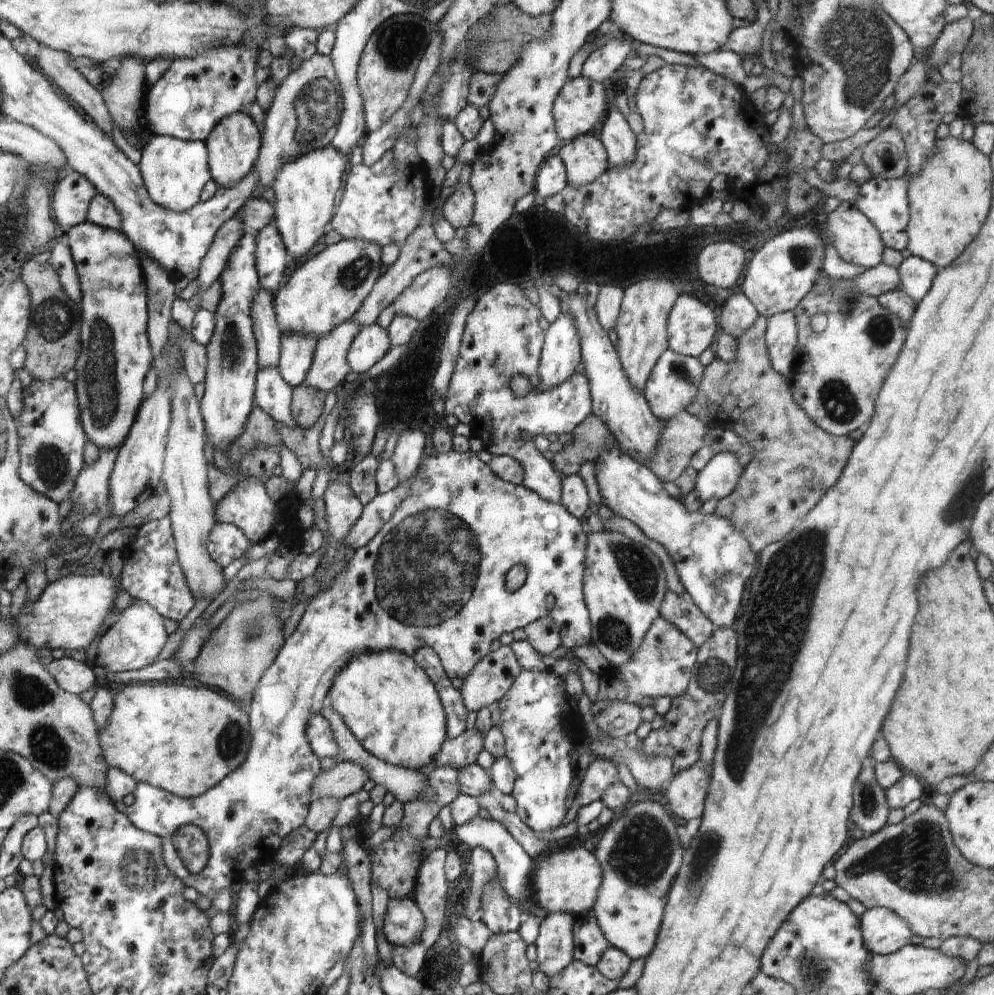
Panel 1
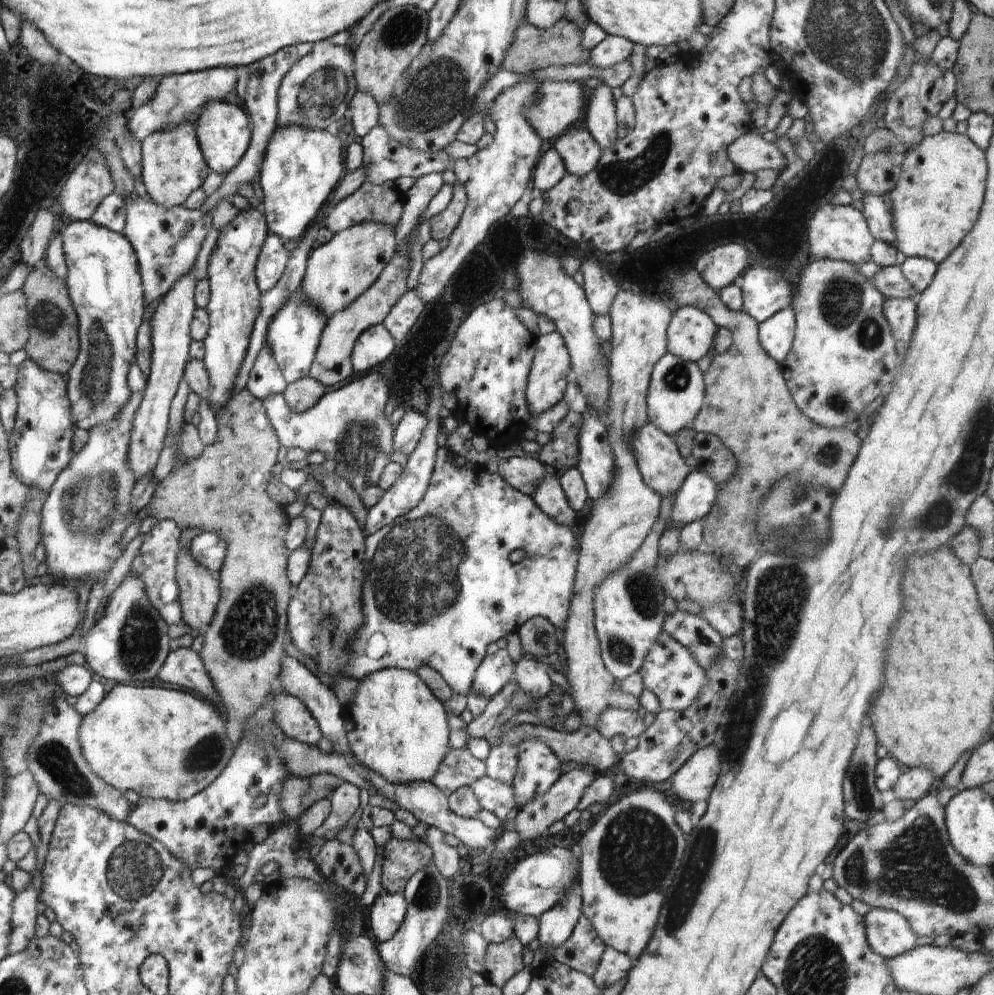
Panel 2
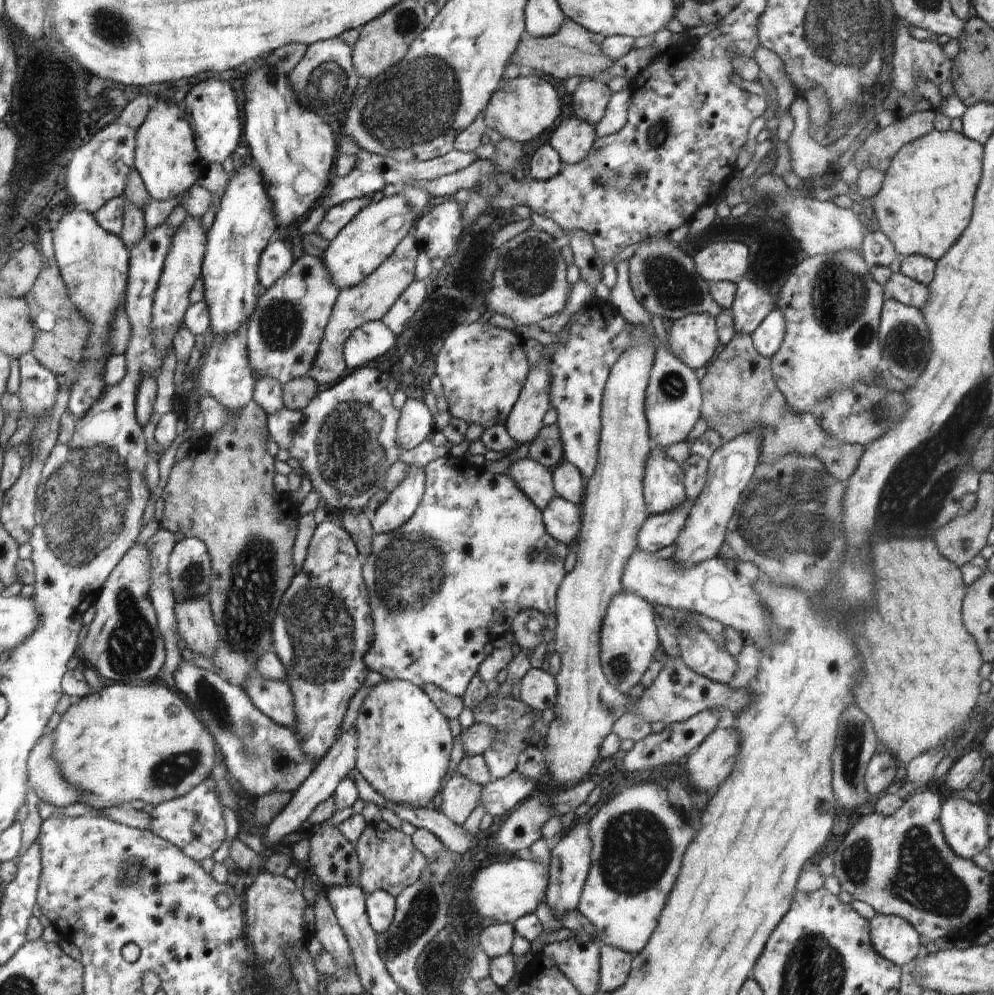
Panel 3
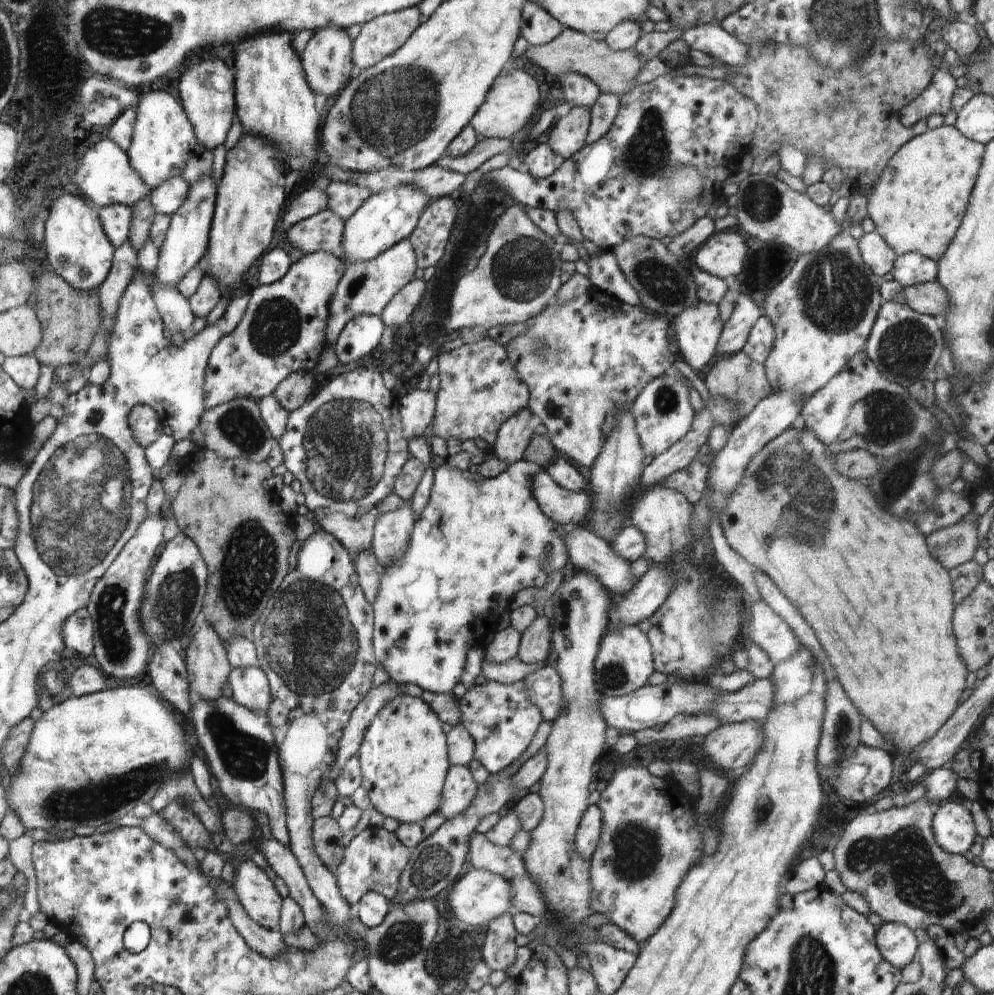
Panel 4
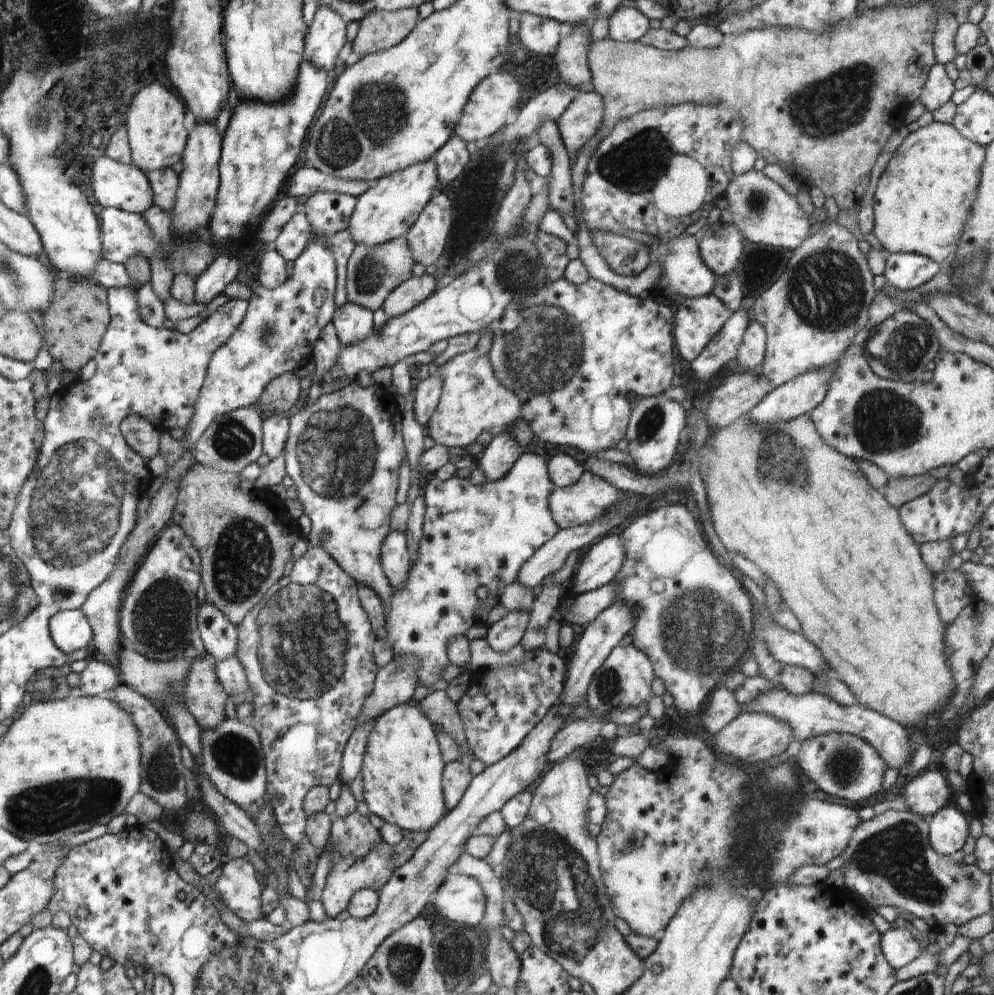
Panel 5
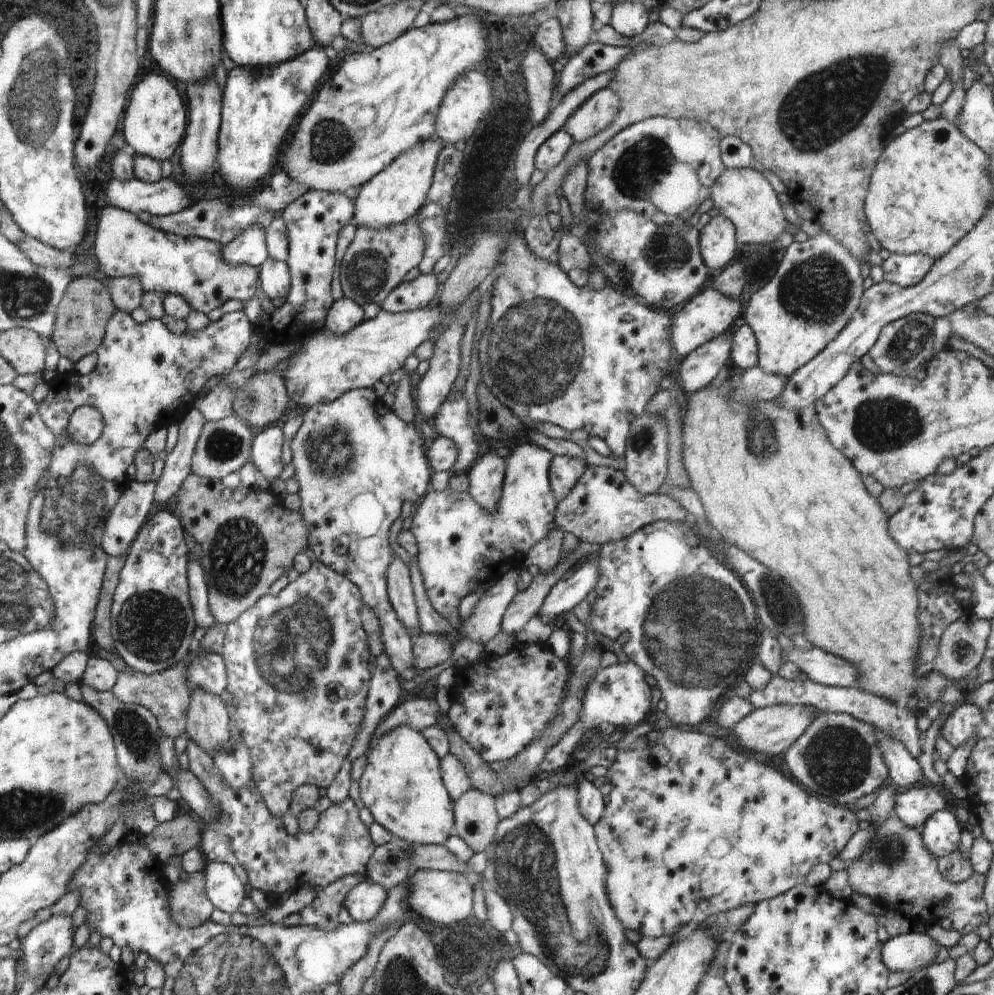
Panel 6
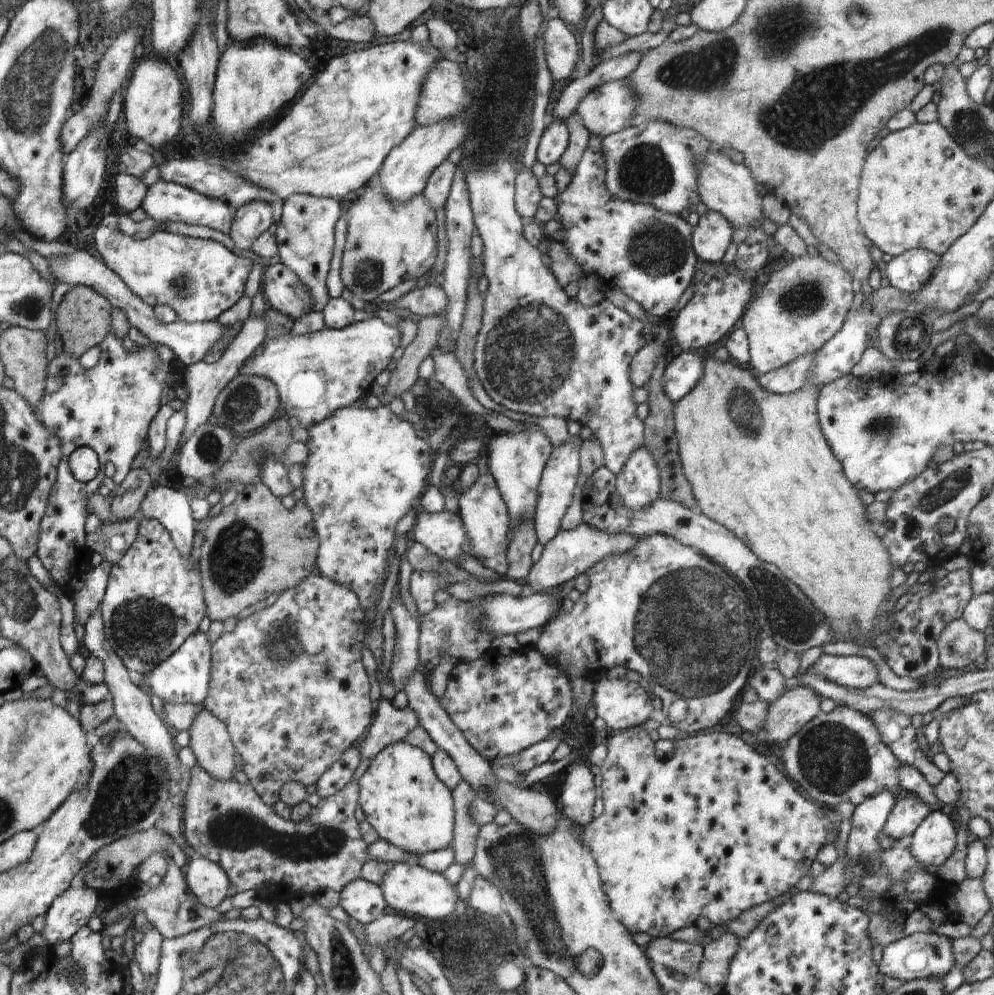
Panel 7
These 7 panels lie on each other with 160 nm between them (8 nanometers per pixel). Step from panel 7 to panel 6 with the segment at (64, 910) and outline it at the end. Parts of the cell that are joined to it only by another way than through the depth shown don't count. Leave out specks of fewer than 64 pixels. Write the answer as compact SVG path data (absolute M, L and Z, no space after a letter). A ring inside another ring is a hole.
M67 914L52 915L48 920L34 924L26 934L22 950L24 969L28 978L38 978L40 970L54 970L60 958L72 948L74 926Z

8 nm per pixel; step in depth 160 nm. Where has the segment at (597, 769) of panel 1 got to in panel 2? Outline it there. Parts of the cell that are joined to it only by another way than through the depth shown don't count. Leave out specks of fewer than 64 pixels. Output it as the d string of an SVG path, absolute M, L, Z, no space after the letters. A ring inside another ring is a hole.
M575 768L570 772L564 773L562 778L546 794L540 795L532 802L526 804L526 806L522 805L519 807L519 811L514 819L514 830L518 832L521 842L544 836L546 830L550 829L554 822L562 820L566 814L577 808L579 800L583 798L588 786L594 782L598 774L599 772L592 768L586 768L585 770Z

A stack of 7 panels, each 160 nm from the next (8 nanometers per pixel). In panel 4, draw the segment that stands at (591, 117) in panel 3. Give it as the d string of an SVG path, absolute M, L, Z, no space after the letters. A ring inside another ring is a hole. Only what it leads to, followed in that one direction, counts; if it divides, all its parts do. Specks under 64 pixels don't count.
M568 71L560 76L558 85L564 93L564 100L571 107L590 107L600 96L601 90L587 76Z

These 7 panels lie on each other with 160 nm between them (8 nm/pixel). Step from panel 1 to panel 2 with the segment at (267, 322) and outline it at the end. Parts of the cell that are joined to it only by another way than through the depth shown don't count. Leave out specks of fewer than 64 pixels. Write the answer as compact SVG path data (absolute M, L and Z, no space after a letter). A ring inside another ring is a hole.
M269 344L264 345L264 348L259 350L254 366L249 372L245 387L252 393L252 396L263 402L265 398L282 395L287 385L282 368L273 357Z

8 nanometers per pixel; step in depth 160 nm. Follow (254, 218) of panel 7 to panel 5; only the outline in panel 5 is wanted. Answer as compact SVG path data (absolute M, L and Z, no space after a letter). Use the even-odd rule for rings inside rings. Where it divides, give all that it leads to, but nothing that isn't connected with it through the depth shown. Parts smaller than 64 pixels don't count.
M228 252L216 257L214 263L195 280L195 302L209 304L216 296L223 294L240 272L239 257L230 257Z

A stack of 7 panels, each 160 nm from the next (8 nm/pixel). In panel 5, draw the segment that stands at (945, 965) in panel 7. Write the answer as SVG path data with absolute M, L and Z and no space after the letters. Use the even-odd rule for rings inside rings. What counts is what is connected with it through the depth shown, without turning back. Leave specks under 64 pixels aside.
M890 927L883 934L882 951L893 967L902 968L924 952L924 949L907 929Z

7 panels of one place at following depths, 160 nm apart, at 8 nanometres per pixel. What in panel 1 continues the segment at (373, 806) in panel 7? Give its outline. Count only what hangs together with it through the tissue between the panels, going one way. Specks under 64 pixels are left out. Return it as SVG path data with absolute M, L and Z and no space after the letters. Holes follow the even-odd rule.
M394 649L381 653L367 651L348 661L336 677L335 686L328 697L362 748L391 765L420 771L435 763L446 742L447 714L444 714L445 708L435 685L424 668L411 656Z

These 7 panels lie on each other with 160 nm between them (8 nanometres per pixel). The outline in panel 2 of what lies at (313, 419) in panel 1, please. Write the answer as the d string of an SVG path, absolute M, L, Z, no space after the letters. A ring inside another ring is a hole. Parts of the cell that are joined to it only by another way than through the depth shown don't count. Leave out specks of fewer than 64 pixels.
M310 375L287 385L283 392L288 408L296 413L306 413L324 396L324 385Z

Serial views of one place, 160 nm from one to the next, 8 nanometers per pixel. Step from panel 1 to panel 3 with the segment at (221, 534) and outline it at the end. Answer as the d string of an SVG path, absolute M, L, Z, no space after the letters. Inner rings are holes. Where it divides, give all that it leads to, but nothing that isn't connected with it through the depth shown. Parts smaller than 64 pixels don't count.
M184 537L170 553L167 575L176 603L203 597L211 590L211 557L203 540Z

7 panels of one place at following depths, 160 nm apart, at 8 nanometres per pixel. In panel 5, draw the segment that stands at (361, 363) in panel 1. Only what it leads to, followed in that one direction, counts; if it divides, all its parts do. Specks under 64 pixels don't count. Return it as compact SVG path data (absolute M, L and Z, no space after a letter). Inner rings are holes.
M347 301L333 316L337 336L342 346L362 342L375 332L373 312L360 304Z

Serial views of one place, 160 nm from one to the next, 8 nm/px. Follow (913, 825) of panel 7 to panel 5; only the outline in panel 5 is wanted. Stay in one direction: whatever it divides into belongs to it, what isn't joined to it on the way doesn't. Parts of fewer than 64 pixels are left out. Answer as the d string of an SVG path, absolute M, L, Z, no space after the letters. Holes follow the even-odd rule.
M925 770L915 774L903 794L908 810L930 819L942 807L948 804L950 790L943 770Z

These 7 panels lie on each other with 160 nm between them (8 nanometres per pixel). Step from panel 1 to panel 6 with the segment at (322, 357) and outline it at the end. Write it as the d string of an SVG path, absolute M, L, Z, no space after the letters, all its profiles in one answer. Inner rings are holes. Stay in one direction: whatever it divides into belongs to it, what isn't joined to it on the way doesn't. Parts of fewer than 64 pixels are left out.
M419 212L403 223L388 227L356 227L355 237L343 256L339 274L344 297L356 301L360 306L381 305L388 293L402 282L402 278L412 268L419 266L426 254L427 238L423 235L418 215Z

